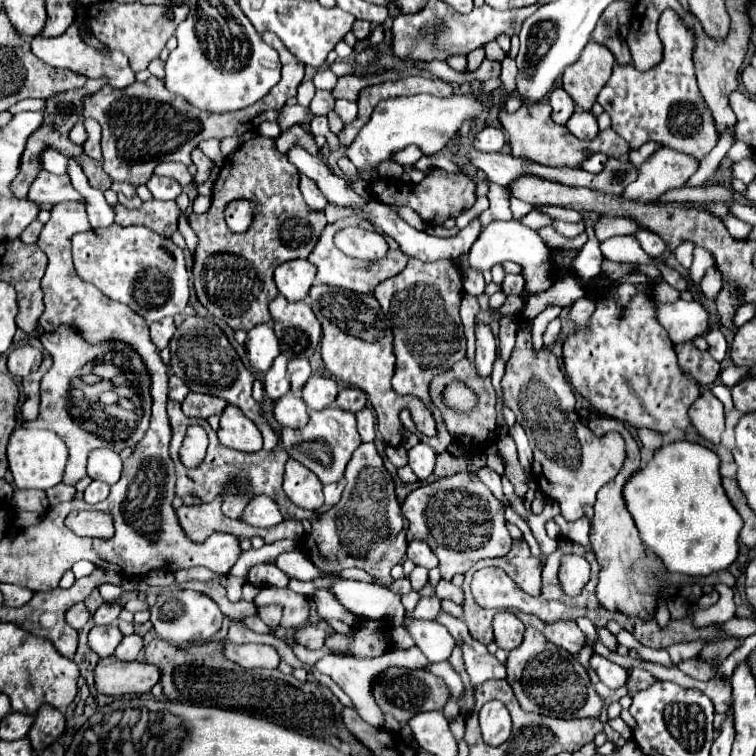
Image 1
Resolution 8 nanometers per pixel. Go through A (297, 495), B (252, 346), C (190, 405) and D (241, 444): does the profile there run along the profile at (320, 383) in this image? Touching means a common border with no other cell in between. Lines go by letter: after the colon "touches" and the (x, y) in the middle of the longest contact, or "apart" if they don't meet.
A: apart
B: apart
C: apart
D: apart

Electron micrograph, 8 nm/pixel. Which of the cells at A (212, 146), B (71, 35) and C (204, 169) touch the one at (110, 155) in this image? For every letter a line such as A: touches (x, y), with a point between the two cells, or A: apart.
A: touches (207, 139)
B: touches (120, 88)
C: touches (190, 155)

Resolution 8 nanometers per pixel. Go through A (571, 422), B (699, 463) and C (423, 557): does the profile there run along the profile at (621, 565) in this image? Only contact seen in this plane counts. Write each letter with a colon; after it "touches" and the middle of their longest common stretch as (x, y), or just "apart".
A: touches (623, 461)
B: touches (648, 546)
C: apart

